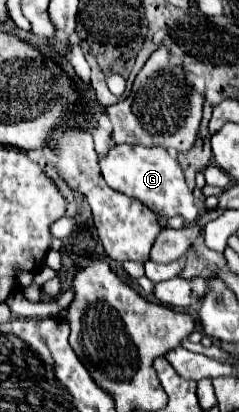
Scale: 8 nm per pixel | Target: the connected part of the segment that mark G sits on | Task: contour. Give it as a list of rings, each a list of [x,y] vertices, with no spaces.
[[[113,145],[107,155],[99,157],[99,165],[101,165],[101,175],[103,175],[103,179],[107,181],[109,187],[113,187],[115,191],[125,193],[127,197],[139,199],[143,205],[147,205],[159,217],[181,215],[185,219],[185,223],[189,223],[189,225],[193,221],[197,221],[199,207],[195,205],[195,197],[193,197],[193,193],[189,191],[189,187],[185,183],[179,161],[169,151],[165,151],[161,147],[143,147],[143,145]]]

